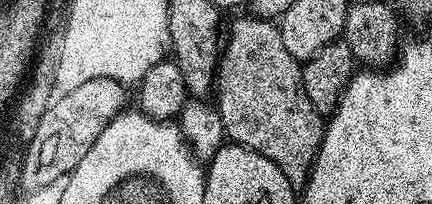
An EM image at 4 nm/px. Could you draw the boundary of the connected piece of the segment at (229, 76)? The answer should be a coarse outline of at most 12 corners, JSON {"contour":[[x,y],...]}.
{"contour":[[237,18],[215,66],[228,142],[306,185],[325,121],[271,19]]}

